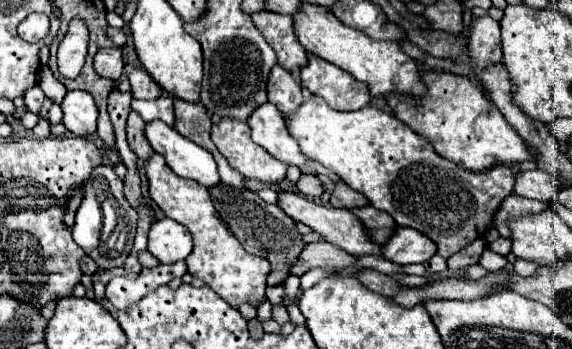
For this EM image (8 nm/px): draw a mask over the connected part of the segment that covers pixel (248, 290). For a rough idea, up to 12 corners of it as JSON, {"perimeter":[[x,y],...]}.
{"perimeter":[[145,161],[149,195],[185,225],[187,271],[231,307],[265,301],[269,263],[249,255],[209,191]]}

